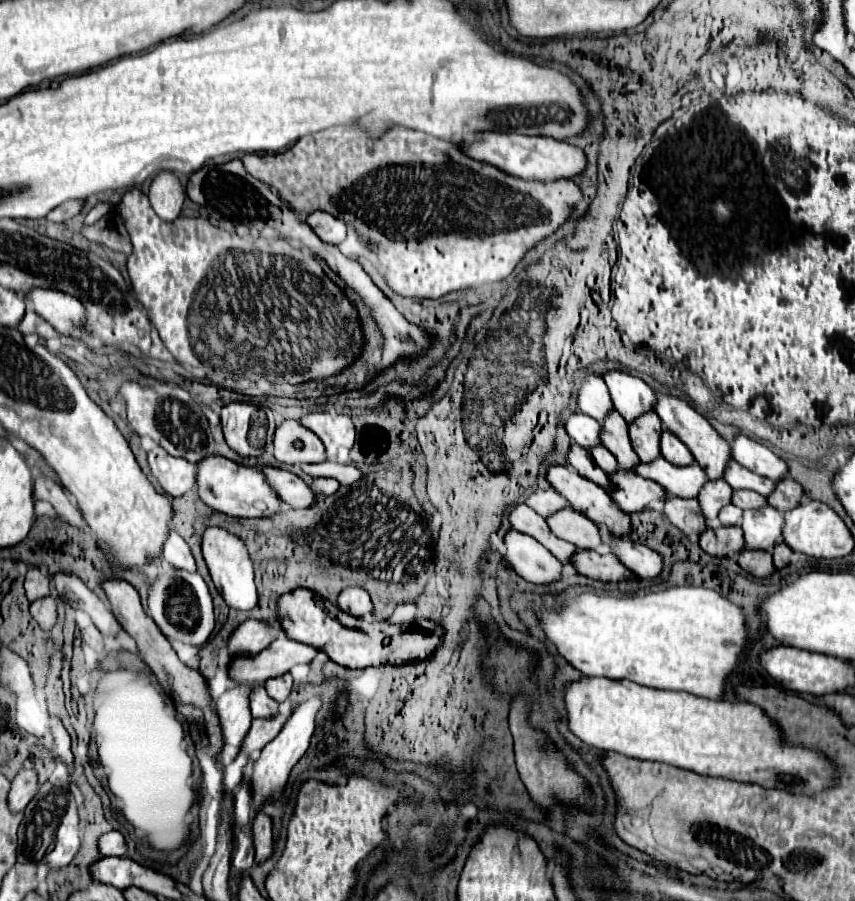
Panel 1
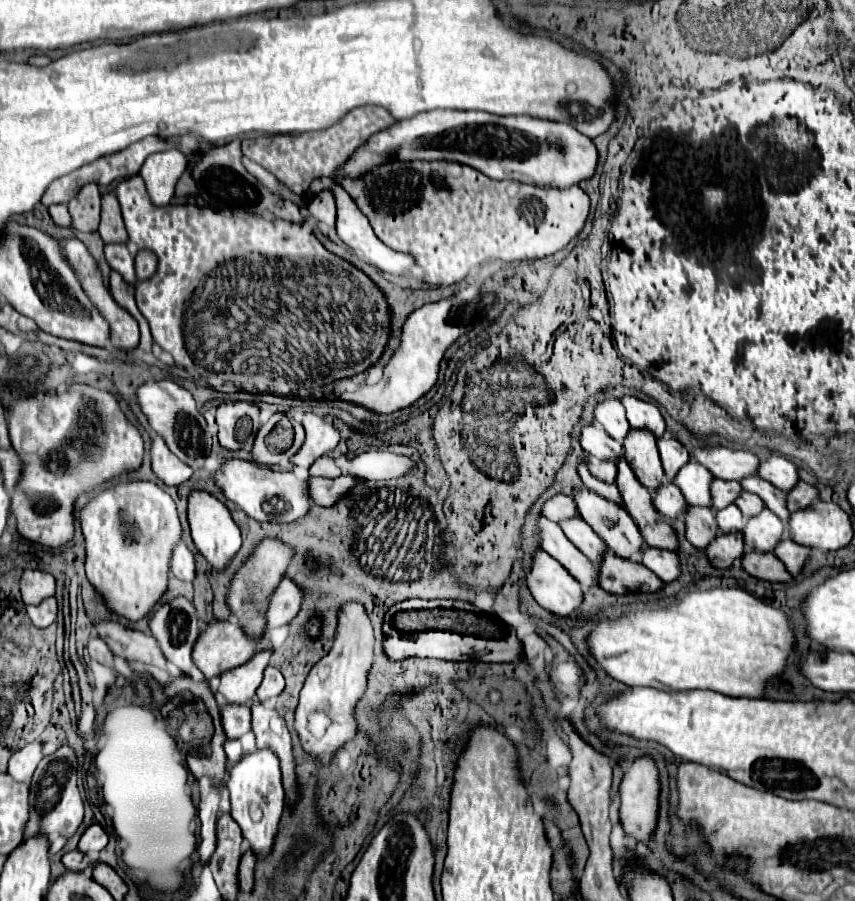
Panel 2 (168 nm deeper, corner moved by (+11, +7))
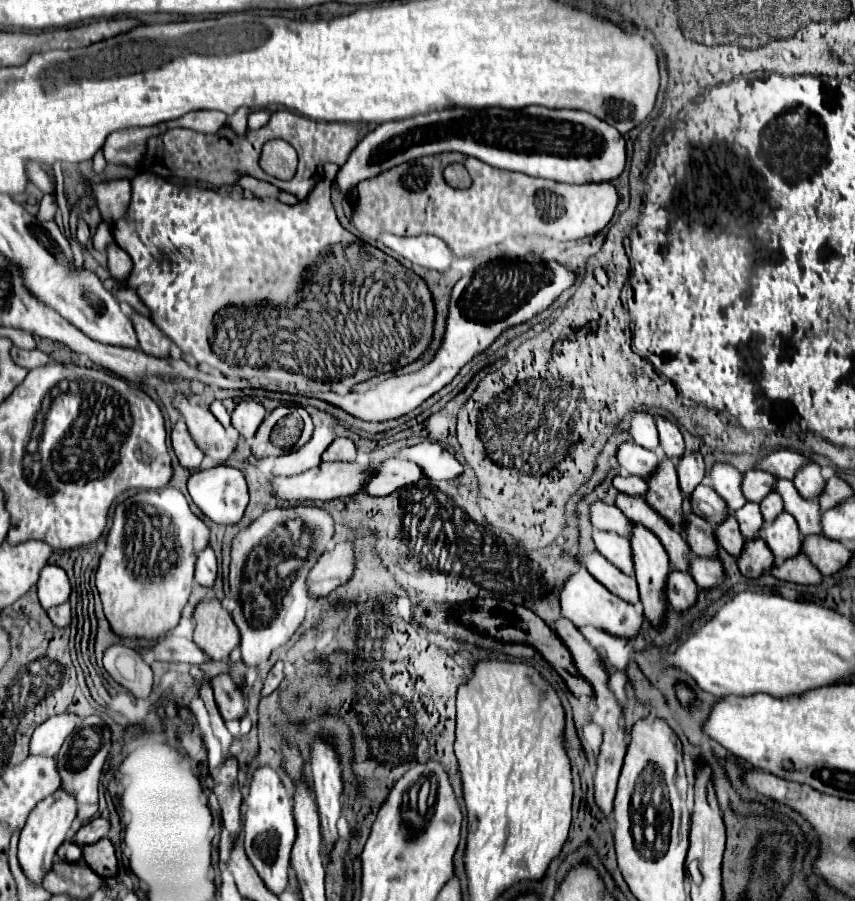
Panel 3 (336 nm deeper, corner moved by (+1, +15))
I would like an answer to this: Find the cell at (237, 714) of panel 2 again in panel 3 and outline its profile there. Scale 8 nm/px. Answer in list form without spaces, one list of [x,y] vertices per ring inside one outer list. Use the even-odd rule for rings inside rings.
[[[219,674],[209,680],[217,708],[223,716],[223,720],[239,720],[245,714],[245,702],[241,692],[237,690],[237,684],[231,680],[229,674]]]

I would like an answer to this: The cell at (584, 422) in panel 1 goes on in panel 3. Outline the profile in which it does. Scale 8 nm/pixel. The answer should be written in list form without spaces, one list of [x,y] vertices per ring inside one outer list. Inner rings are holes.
[[[625,442],[619,446],[617,458],[621,468],[641,476],[643,480],[647,480],[653,474],[653,468],[657,468],[657,460],[661,460],[655,452],[645,450],[639,444],[631,444],[631,442]]]

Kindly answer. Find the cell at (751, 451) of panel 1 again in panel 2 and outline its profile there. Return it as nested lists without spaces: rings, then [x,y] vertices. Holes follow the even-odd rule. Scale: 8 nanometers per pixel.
[[[765,454],[759,456],[759,468],[757,474],[763,476],[765,480],[769,480],[771,484],[775,484],[779,490],[789,490],[795,486],[795,482],[799,480],[797,476],[797,466],[783,458],[781,454]]]

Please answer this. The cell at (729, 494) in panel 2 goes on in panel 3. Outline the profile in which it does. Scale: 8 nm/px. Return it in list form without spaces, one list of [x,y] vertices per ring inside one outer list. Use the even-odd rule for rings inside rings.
[[[749,470],[743,478],[743,494],[751,502],[761,502],[769,492],[773,492],[773,484],[777,484],[777,476],[761,470]]]

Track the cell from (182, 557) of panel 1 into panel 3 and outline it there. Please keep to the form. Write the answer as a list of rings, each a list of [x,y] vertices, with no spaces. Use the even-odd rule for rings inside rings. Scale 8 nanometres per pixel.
[[[205,548],[199,558],[197,558],[197,566],[195,566],[195,580],[201,584],[201,586],[207,586],[211,588],[213,582],[217,578],[217,558],[213,554],[211,548]]]

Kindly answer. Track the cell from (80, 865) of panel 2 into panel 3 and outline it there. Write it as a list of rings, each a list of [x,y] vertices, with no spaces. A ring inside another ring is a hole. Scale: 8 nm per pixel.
[[[63,842],[61,848],[57,850],[57,856],[65,862],[79,862],[81,860],[81,848],[73,842]]]

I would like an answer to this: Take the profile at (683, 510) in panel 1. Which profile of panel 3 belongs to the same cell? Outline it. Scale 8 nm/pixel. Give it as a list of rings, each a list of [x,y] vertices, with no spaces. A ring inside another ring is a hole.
[[[727,516],[727,520],[715,528],[715,536],[719,540],[719,544],[731,554],[731,556],[737,556],[741,554],[741,548],[745,546],[745,538],[741,536],[741,530],[739,530],[739,524],[735,520],[735,516]]]

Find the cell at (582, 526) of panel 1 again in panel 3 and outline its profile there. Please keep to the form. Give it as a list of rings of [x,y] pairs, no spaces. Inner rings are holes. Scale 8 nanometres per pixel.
[[[595,530],[593,540],[597,544],[597,550],[621,572],[633,574],[633,554],[631,554],[631,544],[627,538],[617,536],[613,532],[603,532]]]

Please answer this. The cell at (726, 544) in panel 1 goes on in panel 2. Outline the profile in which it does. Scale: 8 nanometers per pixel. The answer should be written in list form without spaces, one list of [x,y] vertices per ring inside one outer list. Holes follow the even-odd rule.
[[[737,532],[719,534],[705,548],[707,560],[717,568],[729,568],[735,558],[743,556],[743,536]]]

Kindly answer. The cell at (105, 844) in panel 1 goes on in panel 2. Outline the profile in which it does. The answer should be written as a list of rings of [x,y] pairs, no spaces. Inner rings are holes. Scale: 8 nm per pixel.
[[[91,824],[79,840],[79,850],[89,856],[97,856],[105,846],[107,846],[107,834],[101,828],[101,824]]]

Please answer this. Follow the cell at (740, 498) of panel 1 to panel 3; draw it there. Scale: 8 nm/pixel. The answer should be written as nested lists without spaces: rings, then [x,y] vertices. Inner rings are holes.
[[[771,492],[763,502],[761,502],[761,514],[765,518],[767,524],[771,524],[779,514],[783,512],[783,504],[781,504],[781,496],[777,496],[777,492]]]

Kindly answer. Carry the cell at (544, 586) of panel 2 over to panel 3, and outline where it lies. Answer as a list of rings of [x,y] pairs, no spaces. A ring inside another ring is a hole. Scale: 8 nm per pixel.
[[[583,566],[565,582],[561,590],[561,614],[577,626],[591,626],[619,638],[635,638],[643,624],[643,614],[633,604],[613,596],[601,582],[597,582]]]

